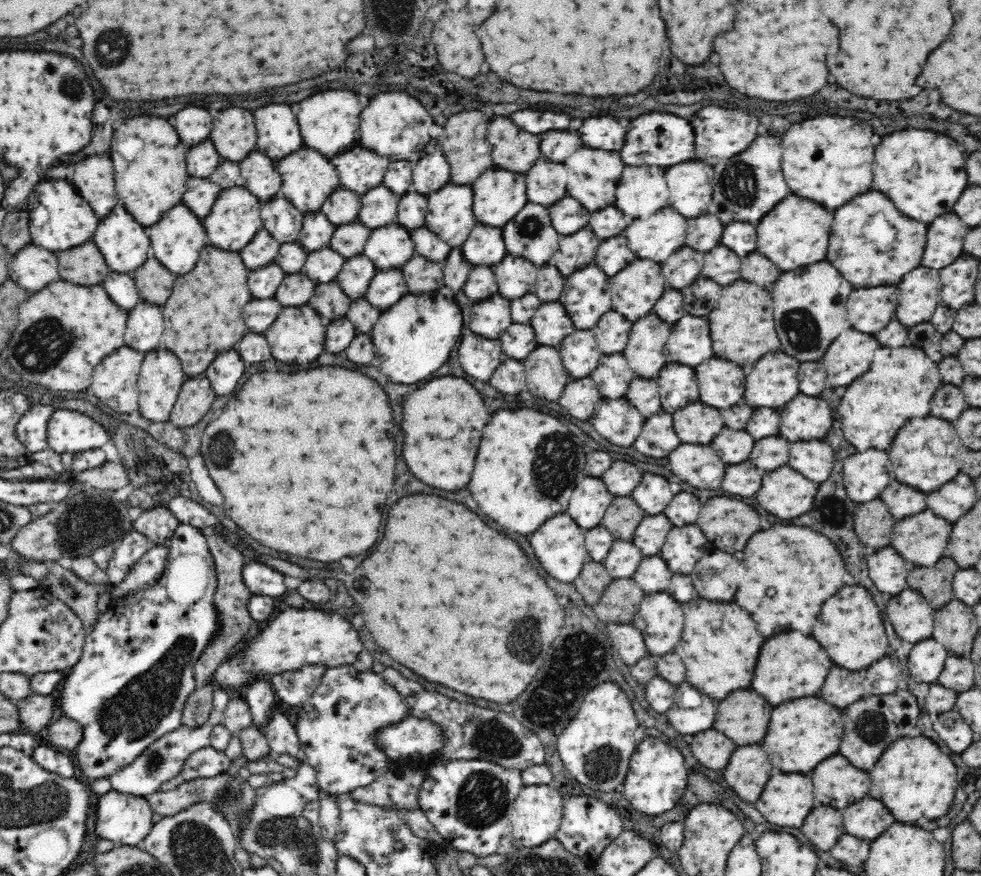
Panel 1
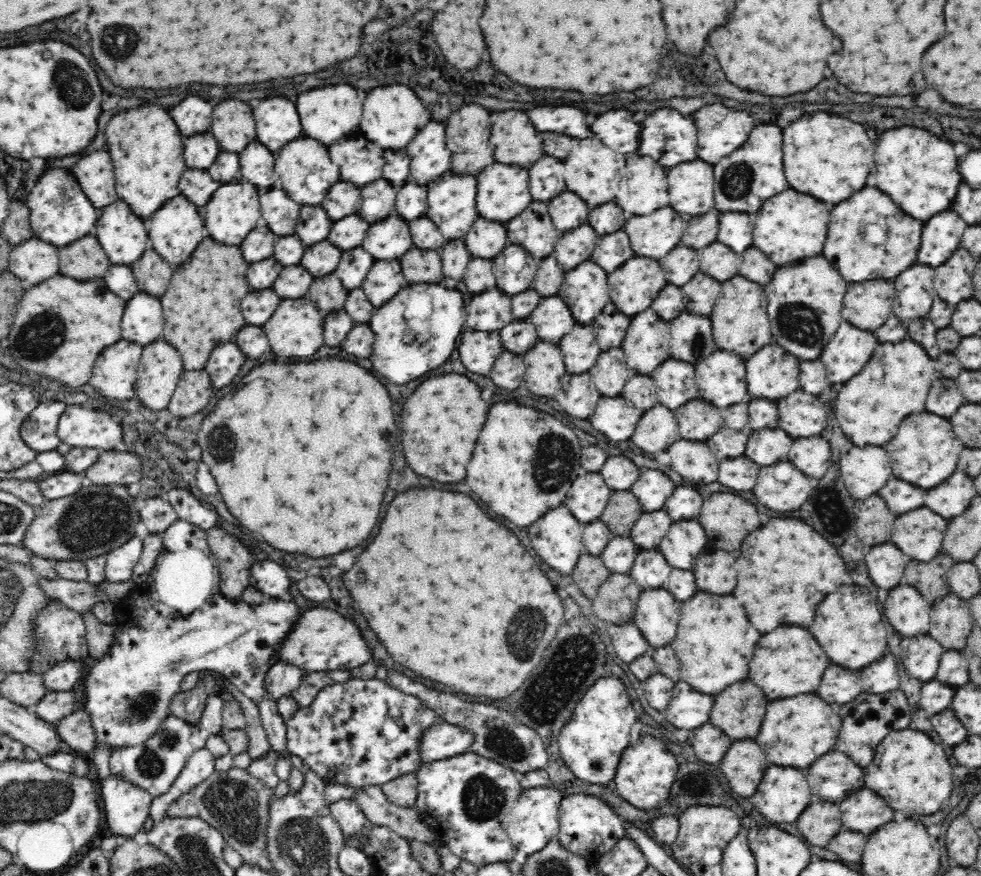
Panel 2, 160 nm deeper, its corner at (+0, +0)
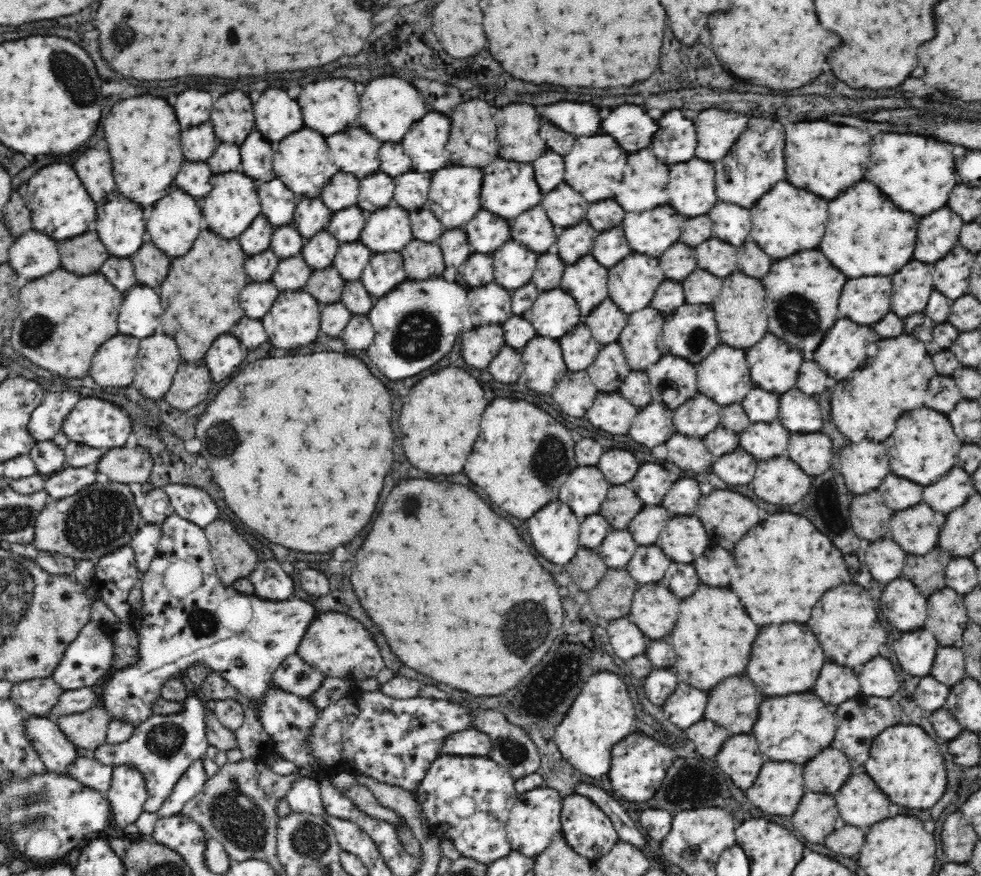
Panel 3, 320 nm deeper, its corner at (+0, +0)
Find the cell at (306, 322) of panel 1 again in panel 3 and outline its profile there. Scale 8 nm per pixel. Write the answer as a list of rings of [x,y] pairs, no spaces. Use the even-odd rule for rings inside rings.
[[[284,290],[276,298],[270,312],[262,318],[266,334],[276,348],[298,348],[298,346],[312,346],[318,336],[321,322],[322,305],[310,293],[302,290]]]

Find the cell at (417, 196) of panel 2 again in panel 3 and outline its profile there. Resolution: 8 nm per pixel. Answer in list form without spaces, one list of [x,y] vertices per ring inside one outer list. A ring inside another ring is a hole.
[[[410,170],[393,177],[395,184],[393,199],[409,212],[424,208],[428,201],[431,176],[429,172]]]

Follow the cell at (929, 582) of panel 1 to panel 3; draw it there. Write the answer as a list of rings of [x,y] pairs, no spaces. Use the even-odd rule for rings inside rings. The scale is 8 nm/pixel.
[[[934,548],[924,556],[907,554],[900,575],[911,580],[927,597],[934,590],[940,590],[946,586],[944,570],[946,570],[950,558],[952,556],[940,548]]]

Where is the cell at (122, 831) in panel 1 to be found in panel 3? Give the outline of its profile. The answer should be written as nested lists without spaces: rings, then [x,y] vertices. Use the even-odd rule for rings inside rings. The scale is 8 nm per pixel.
[[[133,765],[113,770],[110,788],[104,793],[111,806],[112,820],[124,828],[144,812],[148,792],[144,775]]]

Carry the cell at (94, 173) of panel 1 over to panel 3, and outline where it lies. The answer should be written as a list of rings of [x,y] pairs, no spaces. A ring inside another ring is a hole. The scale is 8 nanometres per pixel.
[[[90,148],[86,154],[82,154],[76,162],[74,168],[78,176],[82,178],[88,194],[96,202],[106,202],[106,196],[112,194],[114,178],[112,178],[112,164],[110,164],[110,154],[108,150],[96,150]]]

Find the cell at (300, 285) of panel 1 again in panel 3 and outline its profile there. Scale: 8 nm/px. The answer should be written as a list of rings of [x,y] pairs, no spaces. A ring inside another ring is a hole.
[[[300,255],[292,256],[292,258],[282,258],[279,259],[276,266],[272,282],[279,291],[298,290],[298,288],[306,286],[313,270]]]

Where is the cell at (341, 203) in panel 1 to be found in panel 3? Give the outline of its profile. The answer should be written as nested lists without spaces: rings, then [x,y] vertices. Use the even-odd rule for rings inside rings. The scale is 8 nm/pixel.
[[[338,172],[334,174],[321,192],[324,205],[333,212],[357,205],[360,179],[354,174]]]

